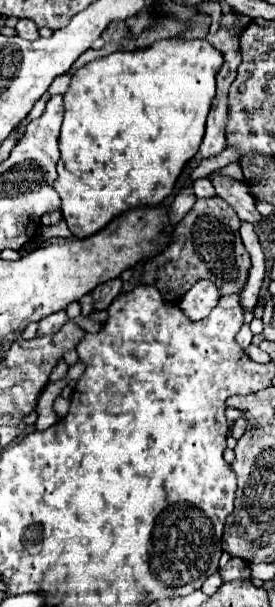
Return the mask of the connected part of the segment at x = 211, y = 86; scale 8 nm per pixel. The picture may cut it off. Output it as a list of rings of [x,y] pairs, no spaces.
[[[176,36],[176,38],[156,40],[152,46],[146,46],[146,48],[116,50],[108,56],[88,62],[86,66],[78,68],[72,74],[70,86],[64,94],[64,122],[62,122],[62,132],[60,132],[60,158],[57,164],[58,177],[54,182],[54,190],[62,198],[64,220],[76,238],[92,236],[94,232],[102,230],[110,220],[114,220],[116,216],[120,216],[126,210],[140,208],[140,206],[158,206],[166,196],[170,196],[184,164],[200,148],[200,142],[204,136],[204,126],[206,126],[206,116],[210,112],[210,104],[212,104],[214,92],[216,92],[216,74],[222,68],[222,64],[224,64],[224,54],[218,48],[214,48],[208,40],[186,40],[182,36]]]

